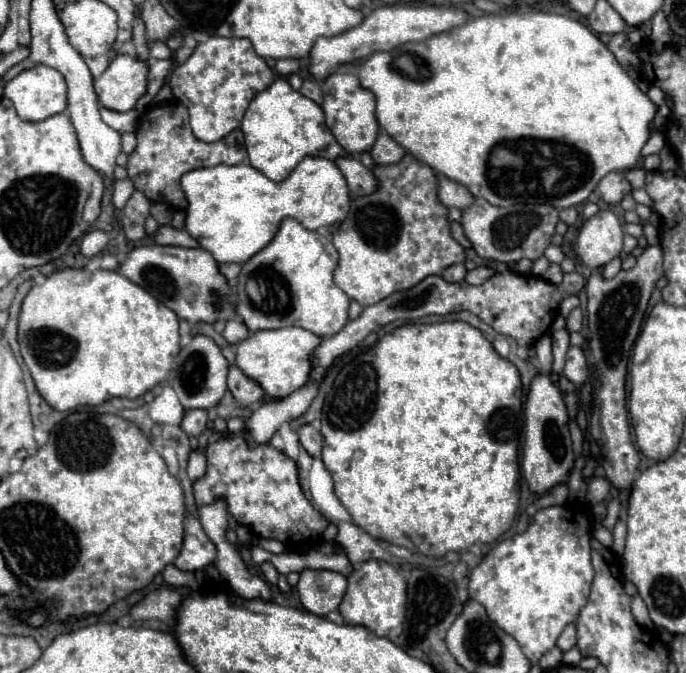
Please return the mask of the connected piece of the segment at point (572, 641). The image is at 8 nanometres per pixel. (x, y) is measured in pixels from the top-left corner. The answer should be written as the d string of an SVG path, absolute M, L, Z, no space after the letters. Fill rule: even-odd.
M568 623L566 629L562 631L560 639L558 639L558 647L560 647L562 651L568 651L568 649L574 647L574 645L576 645L576 625L574 625L574 623Z

